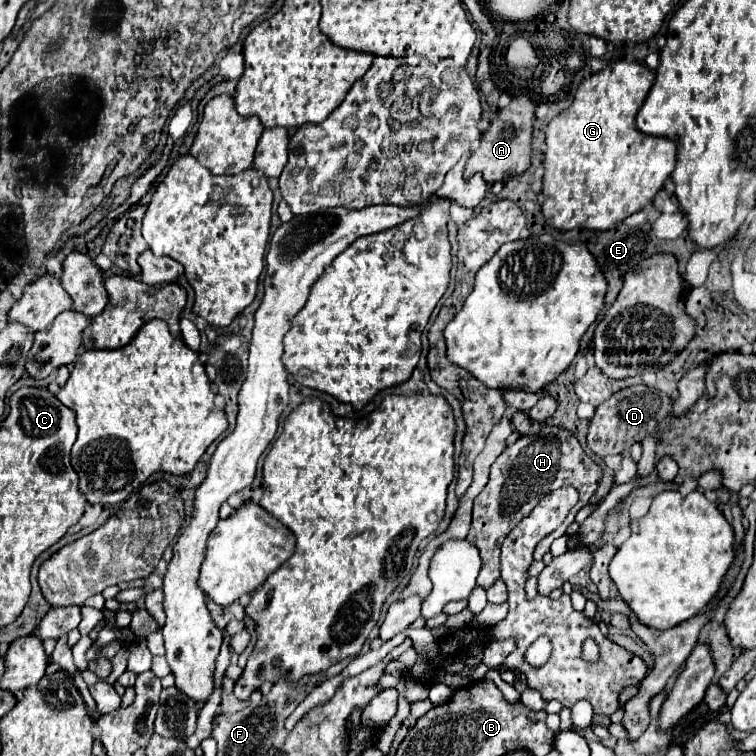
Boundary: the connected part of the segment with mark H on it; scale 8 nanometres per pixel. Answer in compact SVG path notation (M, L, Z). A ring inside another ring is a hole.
M541 424L541 430L535 436L523 436L513 446L505 448L499 460L491 466L491 476L485 490L481 490L473 504L473 522L467 540L473 540L483 560L477 586L487 590L499 580L501 540L537 506L547 492L553 492L565 484L573 484L579 490L579 504L575 508L577 512L595 494L599 482L601 468L583 452L579 440L565 428Z

